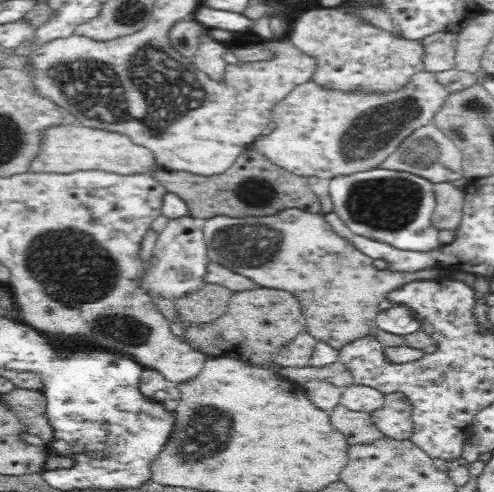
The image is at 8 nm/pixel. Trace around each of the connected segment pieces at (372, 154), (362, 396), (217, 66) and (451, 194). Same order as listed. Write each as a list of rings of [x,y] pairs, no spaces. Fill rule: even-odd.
[[[424,70],[412,74],[406,84],[393,91],[348,91],[324,87],[310,81],[294,88],[290,96],[286,96],[286,100],[282,100],[282,104],[274,108],[274,120],[278,126],[271,130],[270,134],[260,135],[252,146],[276,166],[304,178],[315,176],[331,179],[338,175],[367,171],[380,166],[383,160],[418,127],[431,124],[431,118],[448,95],[449,92],[435,81],[433,73]]]
[[[350,384],[342,388],[340,405],[356,412],[373,413],[382,408],[385,403],[385,394],[377,388],[364,385]]]
[[[206,34],[199,38],[198,52],[192,58],[192,64],[196,64],[202,72],[210,74],[212,78],[221,79],[227,62],[222,56],[228,51],[227,45],[216,42]]]
[[[435,183],[437,210],[433,215],[433,226],[440,231],[457,233],[463,220],[465,193],[454,183]]]

